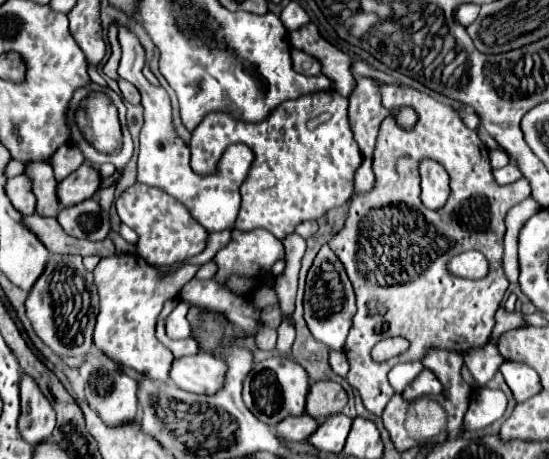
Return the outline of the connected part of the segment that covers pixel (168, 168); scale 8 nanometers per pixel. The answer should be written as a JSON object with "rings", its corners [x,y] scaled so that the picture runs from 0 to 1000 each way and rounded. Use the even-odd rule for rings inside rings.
{"rings":[[[219,48],[215,52],[215,92],[222,105],[222,131],[215,144],[215,161],[240,183],[259,205],[259,231],[262,231],[262,270],[255,283],[255,336],[251,336],[251,379],[248,397],[270,401],[281,410],[291,410],[295,418],[306,418],[321,436],[328,436],[350,475],[361,479],[364,492],[372,492],[379,505],[404,505],[404,501],[423,501],[434,453],[437,453],[437,401],[452,383],[452,366],[459,357],[459,327],[444,314],[419,314],[408,327],[408,340],[401,344],[401,357],[393,362],[393,375],[379,383],[364,383],[346,366],[346,322],[335,314],[335,305],[321,292],[317,270],[313,270],[313,231],[310,231],[310,209],[295,187],[273,183],[262,161],[262,135],[266,118],[262,105],[244,74],[244,65]]]}

